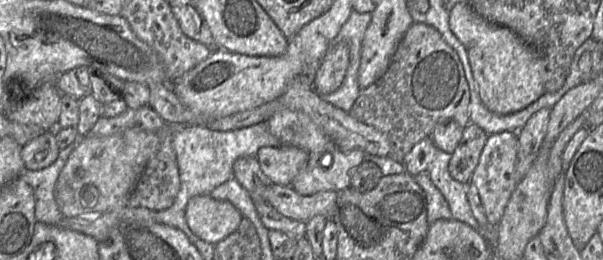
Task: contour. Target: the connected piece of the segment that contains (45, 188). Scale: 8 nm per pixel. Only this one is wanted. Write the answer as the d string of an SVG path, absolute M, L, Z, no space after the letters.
M79 139L68 145L57 159L42 170L24 170L21 177L27 182L34 192L35 219L48 225L57 225L64 219L55 200L55 185L59 174L65 166L70 154L76 148Z

